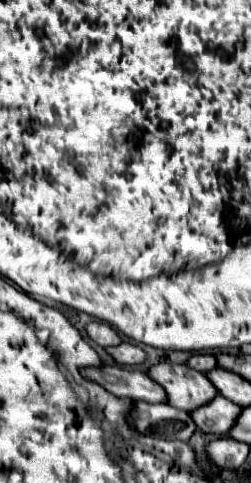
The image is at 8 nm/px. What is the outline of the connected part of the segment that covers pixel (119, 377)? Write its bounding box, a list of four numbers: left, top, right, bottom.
[81,365,167,403]

